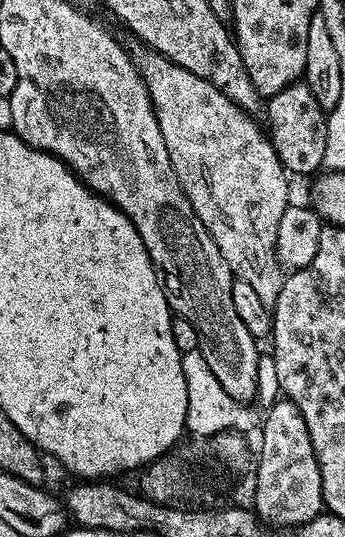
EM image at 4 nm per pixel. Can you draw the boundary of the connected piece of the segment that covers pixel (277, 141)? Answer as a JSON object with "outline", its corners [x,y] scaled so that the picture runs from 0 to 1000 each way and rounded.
{"outline":[[[881,151],[846,153],[806,175],[774,182],[780,235],[774,250],[841,326],[907,324],[939,311],[936,283],[948,283],[948,212],[925,186],[901,179],[901,164]]]}

